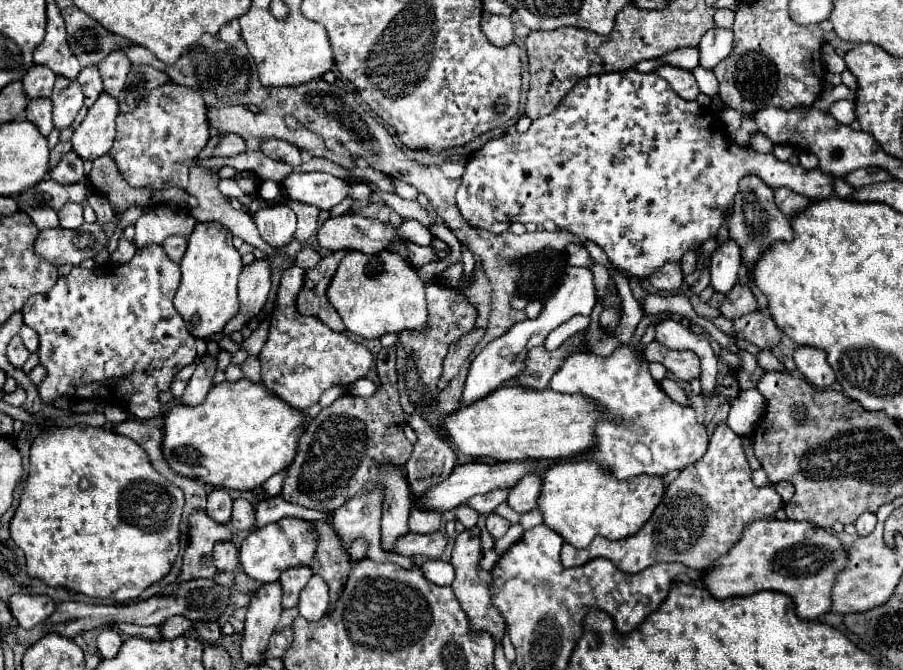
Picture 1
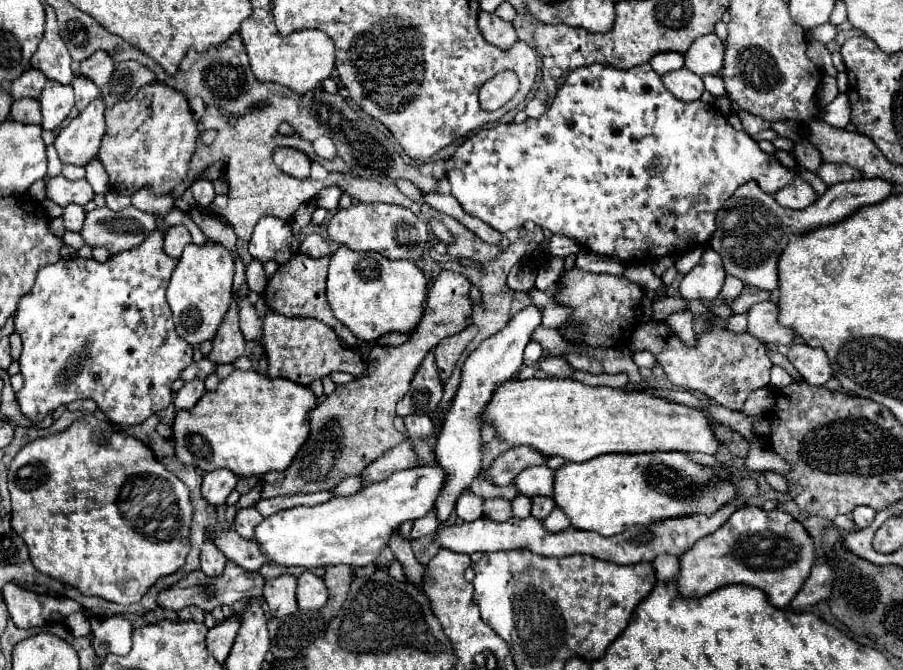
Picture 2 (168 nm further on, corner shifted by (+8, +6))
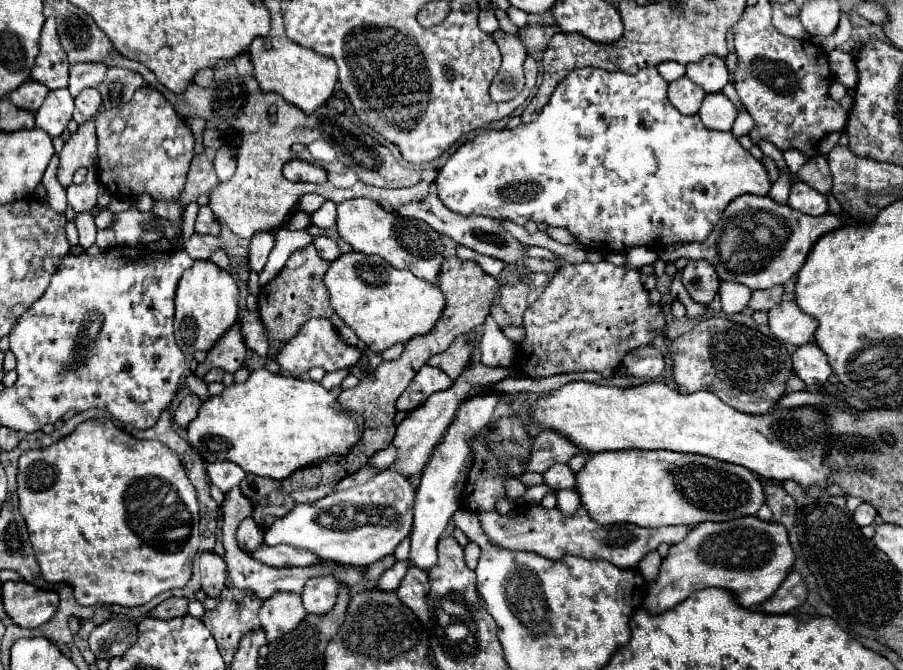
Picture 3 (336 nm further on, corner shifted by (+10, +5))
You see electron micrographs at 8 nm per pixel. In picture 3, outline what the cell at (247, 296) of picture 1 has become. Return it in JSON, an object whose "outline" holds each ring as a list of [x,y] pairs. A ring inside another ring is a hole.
{"outline":[[[235,324],[207,352],[207,360],[197,366],[195,374],[201,378],[211,368],[223,368],[227,372],[235,372],[245,362],[245,356],[247,356],[247,346],[241,338],[239,326]]]}

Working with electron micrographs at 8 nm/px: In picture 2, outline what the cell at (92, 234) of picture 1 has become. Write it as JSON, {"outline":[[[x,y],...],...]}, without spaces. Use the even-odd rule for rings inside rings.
{"outline":[[[133,205],[121,211],[97,207],[95,211],[87,213],[81,235],[89,247],[101,245],[111,253],[121,253],[143,243],[143,239],[147,239],[147,235],[151,235],[155,229],[155,215]]]}

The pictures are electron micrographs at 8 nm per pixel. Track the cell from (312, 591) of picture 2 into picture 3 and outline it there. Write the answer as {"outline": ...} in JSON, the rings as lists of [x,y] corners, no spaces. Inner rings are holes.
{"outline":[[[331,576],[309,578],[301,592],[305,610],[311,614],[327,614],[335,604],[337,586],[339,586],[339,582]]]}

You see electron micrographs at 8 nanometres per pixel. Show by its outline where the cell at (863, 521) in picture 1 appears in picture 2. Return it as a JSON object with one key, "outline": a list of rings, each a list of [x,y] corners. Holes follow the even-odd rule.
{"outline":[[[859,505],[859,507],[855,507],[855,511],[853,511],[853,521],[857,523],[859,529],[867,527],[869,523],[873,523],[873,517],[875,517],[875,511],[873,511],[871,507],[867,507],[867,505]]]}

